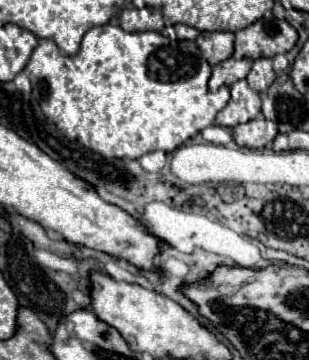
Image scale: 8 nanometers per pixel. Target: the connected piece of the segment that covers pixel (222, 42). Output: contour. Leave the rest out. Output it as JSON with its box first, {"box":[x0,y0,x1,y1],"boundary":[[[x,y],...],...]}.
{"box":[196,31,234,65],"boundary":[[[204,31],[198,35],[196,39],[198,49],[202,51],[202,57],[210,63],[216,65],[220,61],[226,61],[228,57],[232,57],[234,51],[234,33],[228,31]]]}

